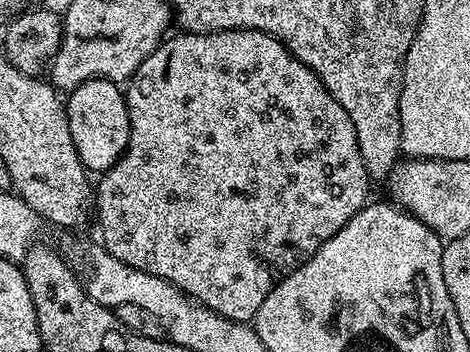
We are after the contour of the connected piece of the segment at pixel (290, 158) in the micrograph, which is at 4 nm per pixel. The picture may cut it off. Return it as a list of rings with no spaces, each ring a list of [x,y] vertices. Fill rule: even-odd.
[[[249,28],[226,30],[225,32],[184,32],[179,35],[174,37],[173,40],[171,38],[165,39],[159,48],[155,48],[144,59],[142,66],[138,66],[138,70],[132,75],[131,80],[127,81],[126,99],[128,101],[128,113],[130,114],[130,142],[126,146],[124,157],[113,168],[109,168],[107,172],[99,177],[100,184],[98,180],[94,188],[94,216],[95,219],[96,216],[100,219],[98,240],[99,243],[104,245],[107,252],[114,254],[114,258],[118,258],[118,262],[126,262],[126,266],[134,266],[138,270],[146,270],[146,274],[166,278],[171,284],[179,286],[185,296],[192,297],[199,304],[206,305],[210,310],[222,314],[226,318],[252,322],[255,321],[258,314],[258,306],[262,306],[262,302],[266,302],[266,294],[270,294],[270,290],[274,290],[276,283],[283,276],[289,276],[298,266],[305,264],[319,250],[322,242],[334,238],[334,234],[338,234],[338,230],[342,230],[342,226],[346,226],[346,222],[350,222],[350,218],[354,218],[354,214],[358,214],[358,210],[369,203],[368,184],[370,185],[370,177],[366,166],[362,162],[362,154],[358,146],[358,138],[354,134],[354,122],[350,122],[350,114],[346,114],[346,110],[342,110],[342,106],[338,106],[338,102],[326,90],[324,83],[297,56],[293,55],[281,40],[265,32],[250,30]]]

